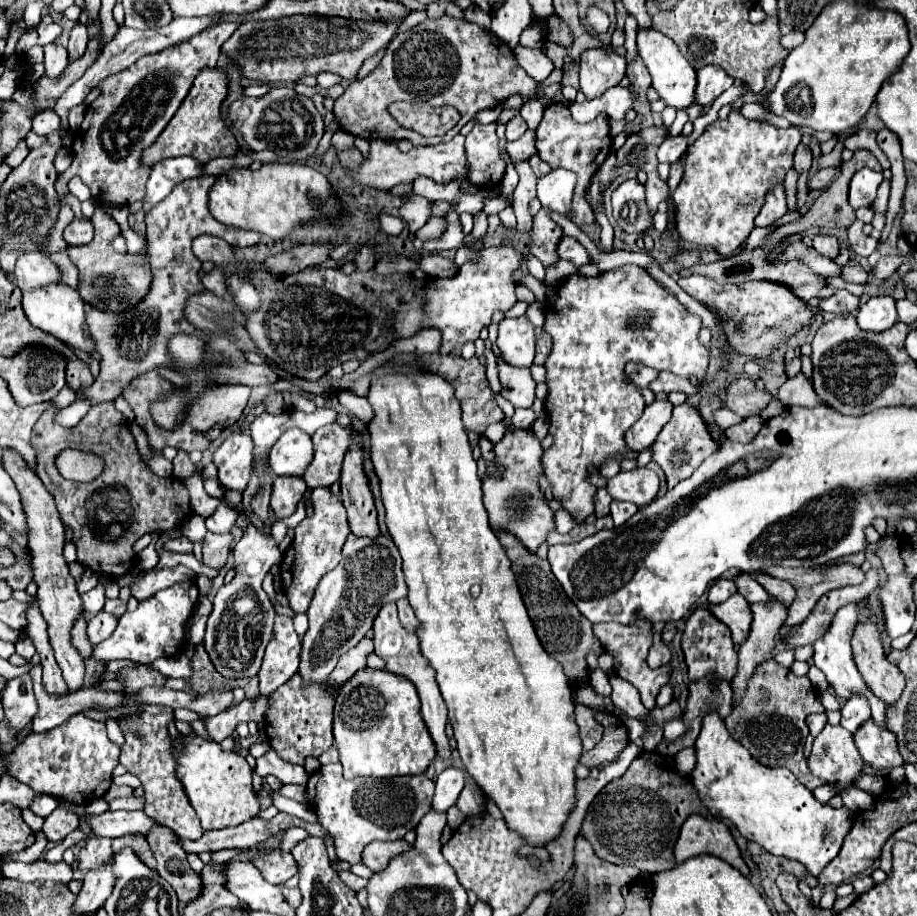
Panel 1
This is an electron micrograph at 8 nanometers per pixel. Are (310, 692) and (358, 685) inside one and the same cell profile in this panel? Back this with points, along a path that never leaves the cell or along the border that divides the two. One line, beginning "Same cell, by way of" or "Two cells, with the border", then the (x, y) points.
Two cells, with the border (333, 746), (333, 710), (335, 707), (336, 695), (338, 694), (338, 691), (343, 687), (343, 684)

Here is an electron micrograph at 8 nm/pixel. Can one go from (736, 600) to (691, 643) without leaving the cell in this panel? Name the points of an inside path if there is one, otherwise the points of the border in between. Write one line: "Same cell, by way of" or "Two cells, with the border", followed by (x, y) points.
Two cells, with the border (707, 606), (708, 609), (710, 609), (710, 611), (720, 621), (722, 621), (722, 623), (725, 623), (730, 628), (733, 644), (735, 644)

